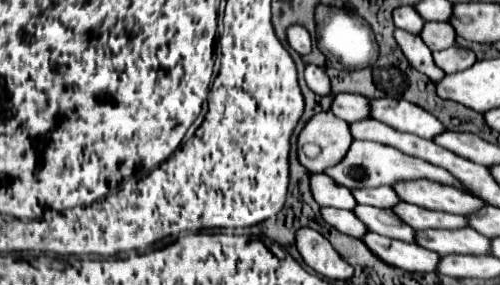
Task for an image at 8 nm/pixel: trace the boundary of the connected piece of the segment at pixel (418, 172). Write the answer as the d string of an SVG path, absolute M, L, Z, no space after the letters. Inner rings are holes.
M353 141L351 153L347 153L347 157L339 165L335 165L335 169L327 169L327 175L333 177L339 185L345 185L347 189L365 189L365 187L395 185L399 181L429 179L429 181L435 181L441 185L451 185L451 187L457 187L457 189L469 193L469 189L457 177L453 177L447 169L431 165L431 163L417 159L417 157L405 155L405 153L397 151L395 147L373 143L373 141Z

